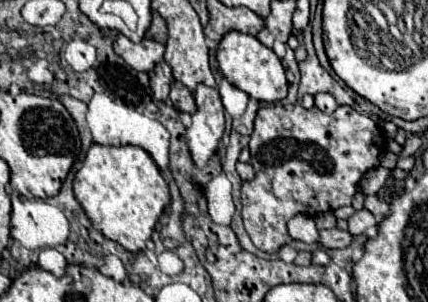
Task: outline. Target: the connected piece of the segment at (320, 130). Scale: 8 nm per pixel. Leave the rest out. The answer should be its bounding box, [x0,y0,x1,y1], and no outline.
[241,104,383,254]

